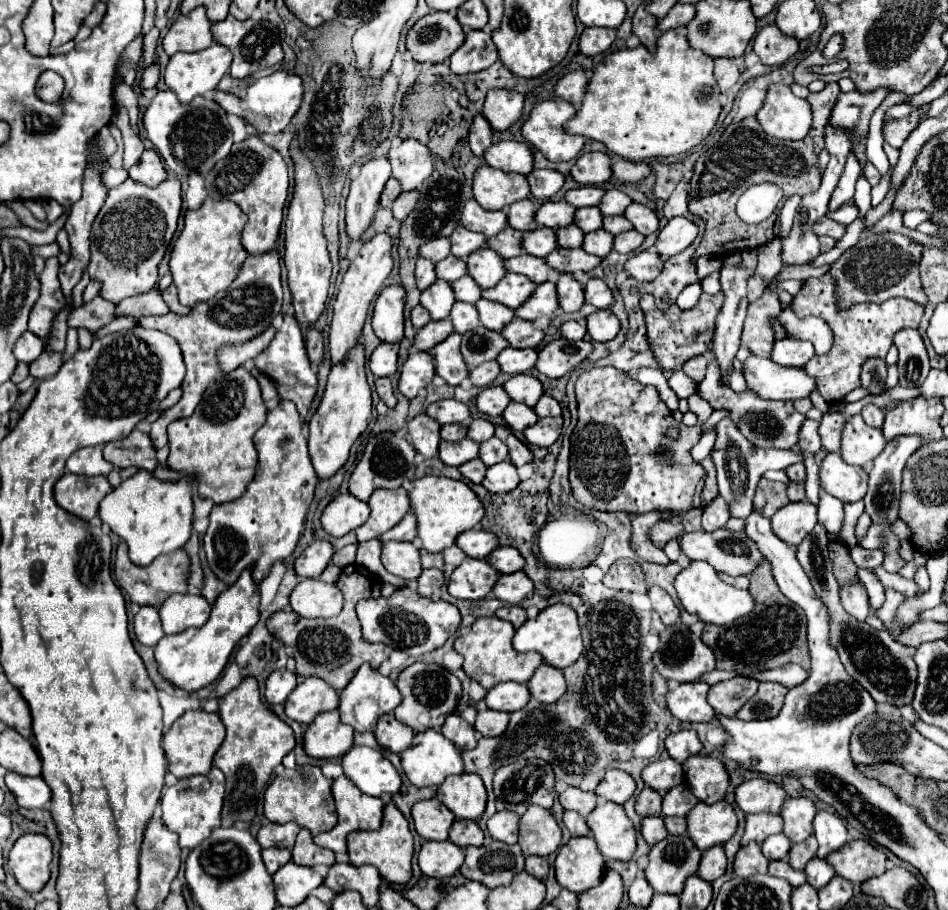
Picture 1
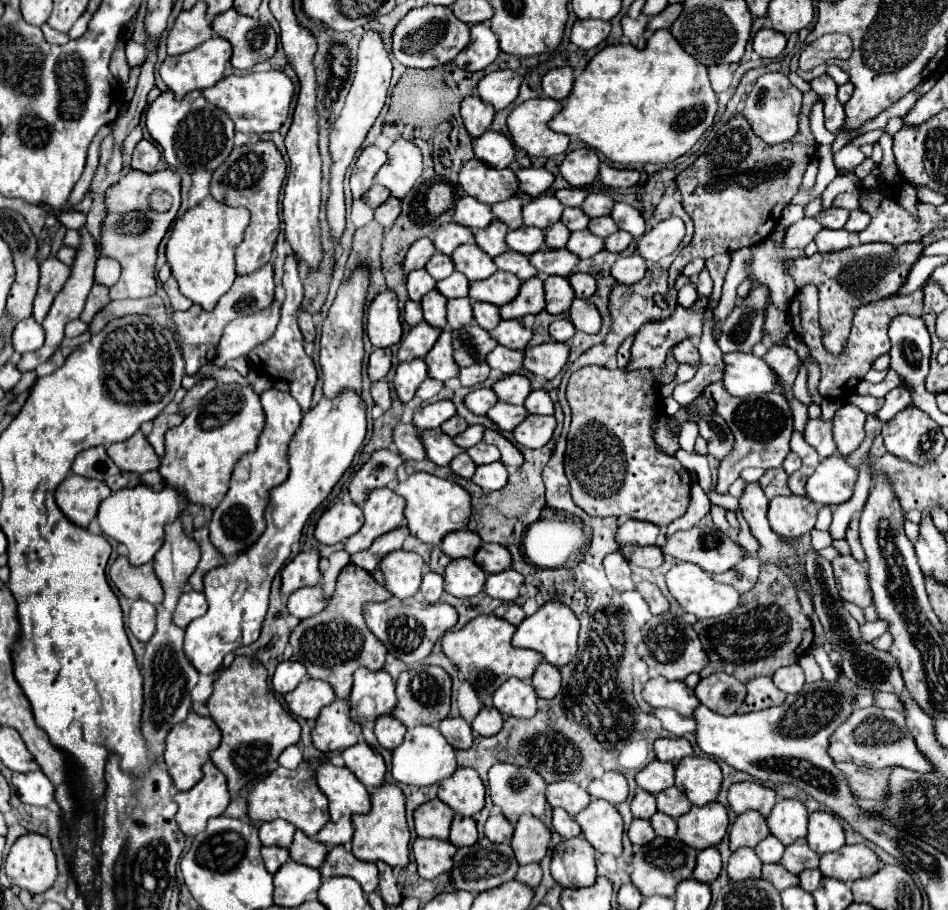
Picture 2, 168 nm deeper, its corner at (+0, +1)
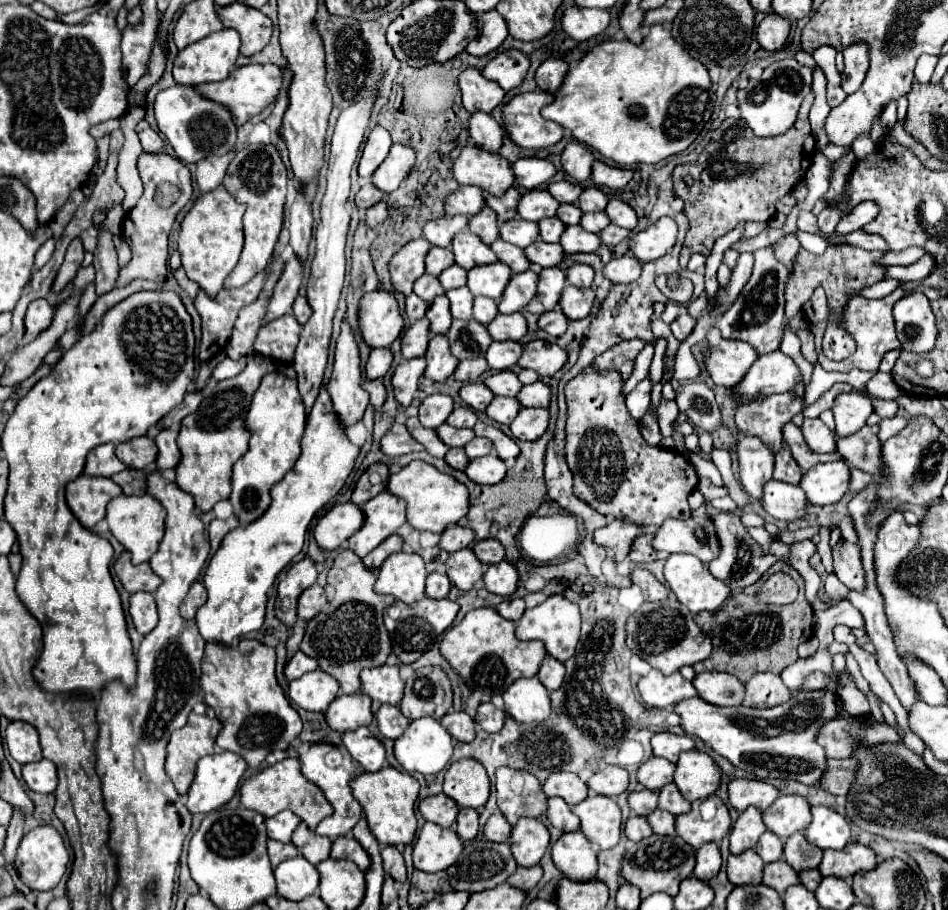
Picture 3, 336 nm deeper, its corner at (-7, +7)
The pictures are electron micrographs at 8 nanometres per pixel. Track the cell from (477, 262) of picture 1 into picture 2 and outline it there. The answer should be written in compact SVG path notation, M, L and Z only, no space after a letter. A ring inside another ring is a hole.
M474 243L460 245L450 257L454 261L456 271L464 273L468 277L468 281L486 279L488 275L498 271L494 261L484 251L480 251L480 247L476 247Z

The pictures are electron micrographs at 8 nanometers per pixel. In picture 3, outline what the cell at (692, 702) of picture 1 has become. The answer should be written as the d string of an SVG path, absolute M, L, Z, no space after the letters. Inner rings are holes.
M651 669L645 677L641 677L637 685L641 699L651 707L671 709L683 699L697 697L697 691L691 681L683 679L681 673L673 673L671 677L663 677L657 669Z

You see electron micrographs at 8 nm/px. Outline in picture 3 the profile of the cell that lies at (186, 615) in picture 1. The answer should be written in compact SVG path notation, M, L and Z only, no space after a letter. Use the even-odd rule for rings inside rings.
M195 581L195 583L191 585L191 589L189 589L189 593L187 593L183 605L181 605L181 617L183 617L183 619L193 619L195 613L197 613L197 609L199 609L205 601L207 601L207 593L205 593L203 583Z

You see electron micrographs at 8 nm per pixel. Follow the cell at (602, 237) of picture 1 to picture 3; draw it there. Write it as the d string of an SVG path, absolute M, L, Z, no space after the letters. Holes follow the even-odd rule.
M567 227L563 237L561 237L561 245L567 253L589 253L589 251L595 251L599 249L601 241L595 233L589 233L585 231L583 227Z

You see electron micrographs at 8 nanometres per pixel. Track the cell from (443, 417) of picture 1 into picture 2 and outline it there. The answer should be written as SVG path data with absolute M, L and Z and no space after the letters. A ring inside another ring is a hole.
M436 401L436 403L430 403L426 407L416 409L412 423L418 429L436 429L444 421L448 421L452 415L456 415L452 401Z

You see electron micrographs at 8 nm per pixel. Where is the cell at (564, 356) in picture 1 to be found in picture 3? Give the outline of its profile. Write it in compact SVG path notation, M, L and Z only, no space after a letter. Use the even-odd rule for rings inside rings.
M529 341L519 359L519 365L525 369L537 371L541 377L553 377L567 363L567 351L557 343L549 341Z

